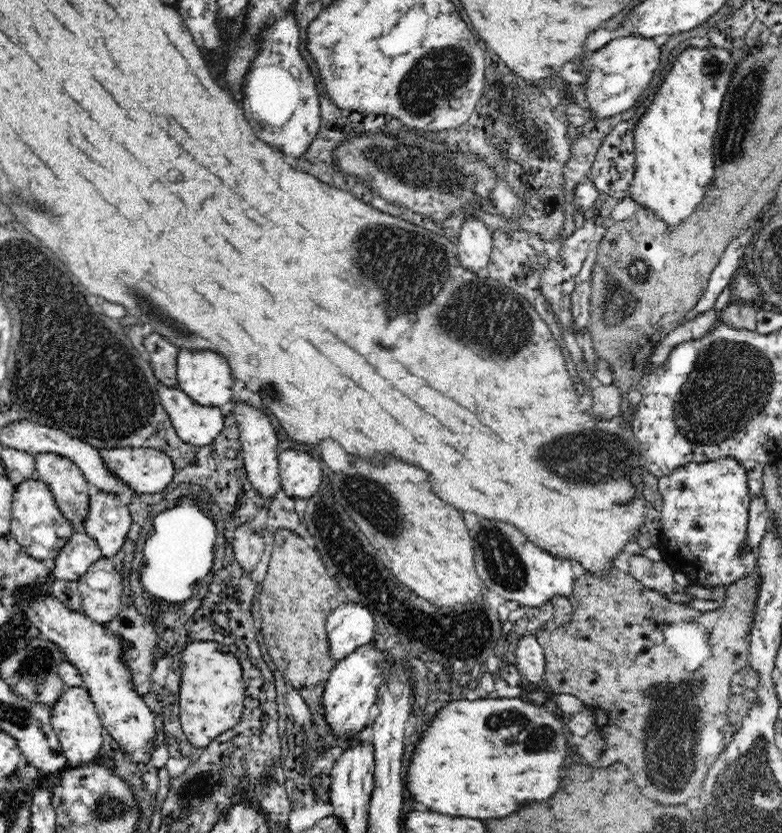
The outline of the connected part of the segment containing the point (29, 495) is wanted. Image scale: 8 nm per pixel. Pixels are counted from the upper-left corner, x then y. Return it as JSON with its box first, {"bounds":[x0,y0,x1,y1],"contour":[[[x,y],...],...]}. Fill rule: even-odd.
{"bounds":[9,477,74,563],"contour":[[[35,477],[17,484],[13,492],[9,536],[18,541],[26,554],[36,560],[52,563],[74,533],[72,523],[58,510],[54,495],[46,483]]]}

